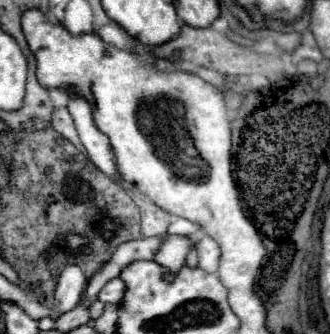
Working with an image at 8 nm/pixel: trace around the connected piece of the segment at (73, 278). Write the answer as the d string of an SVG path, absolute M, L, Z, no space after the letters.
M66 266L64 272L58 278L58 286L56 286L56 296L54 296L54 308L52 308L52 318L60 318L64 312L72 310L82 292L86 288L86 278L82 274L82 270L78 266Z

